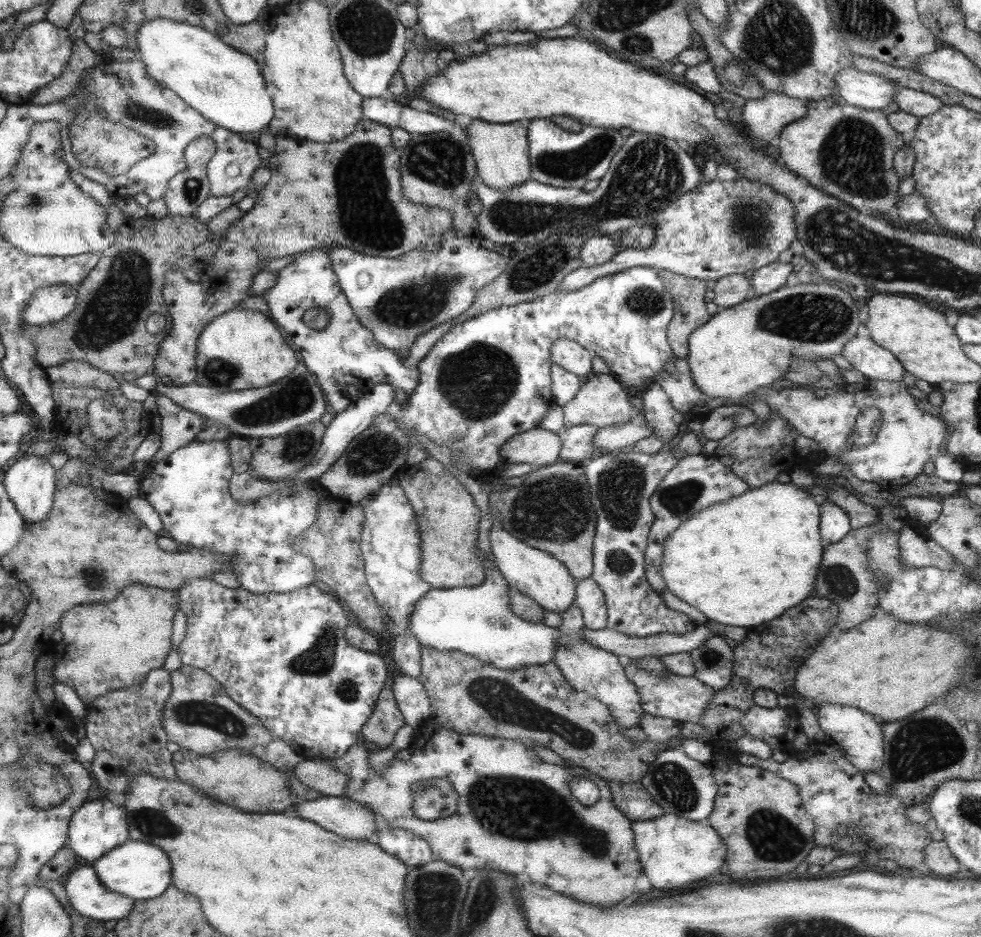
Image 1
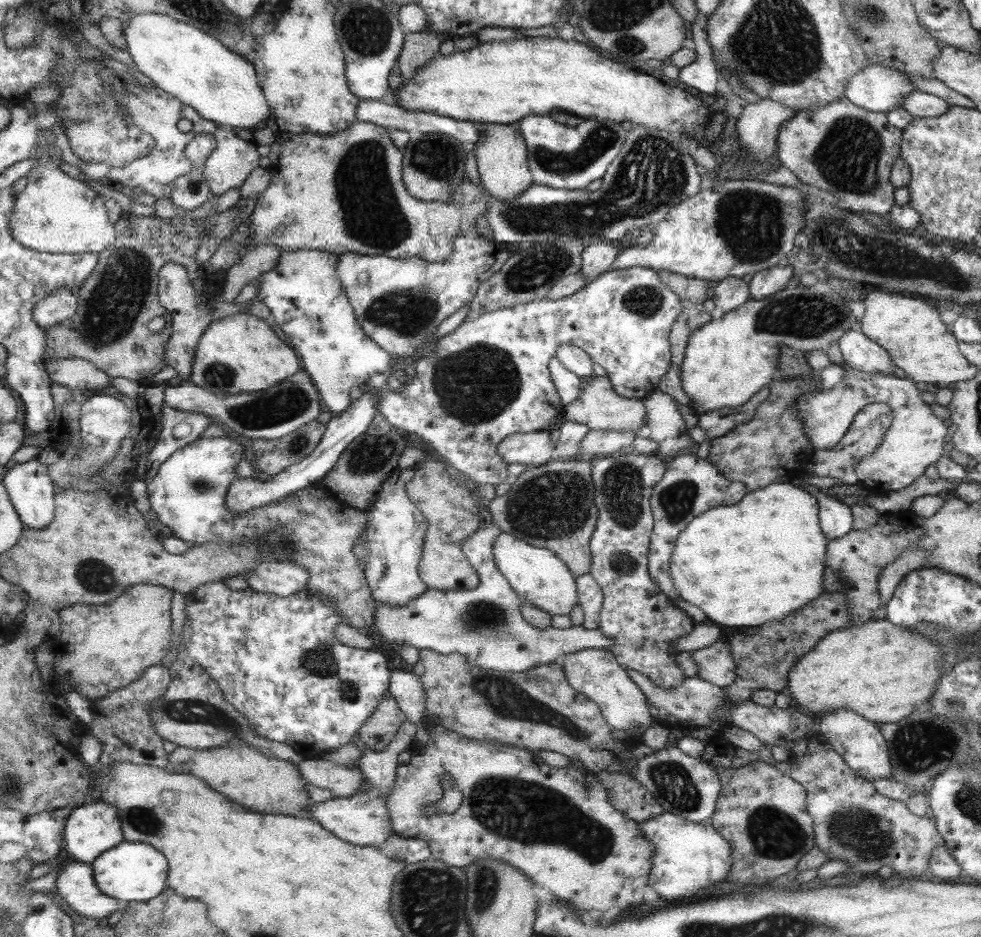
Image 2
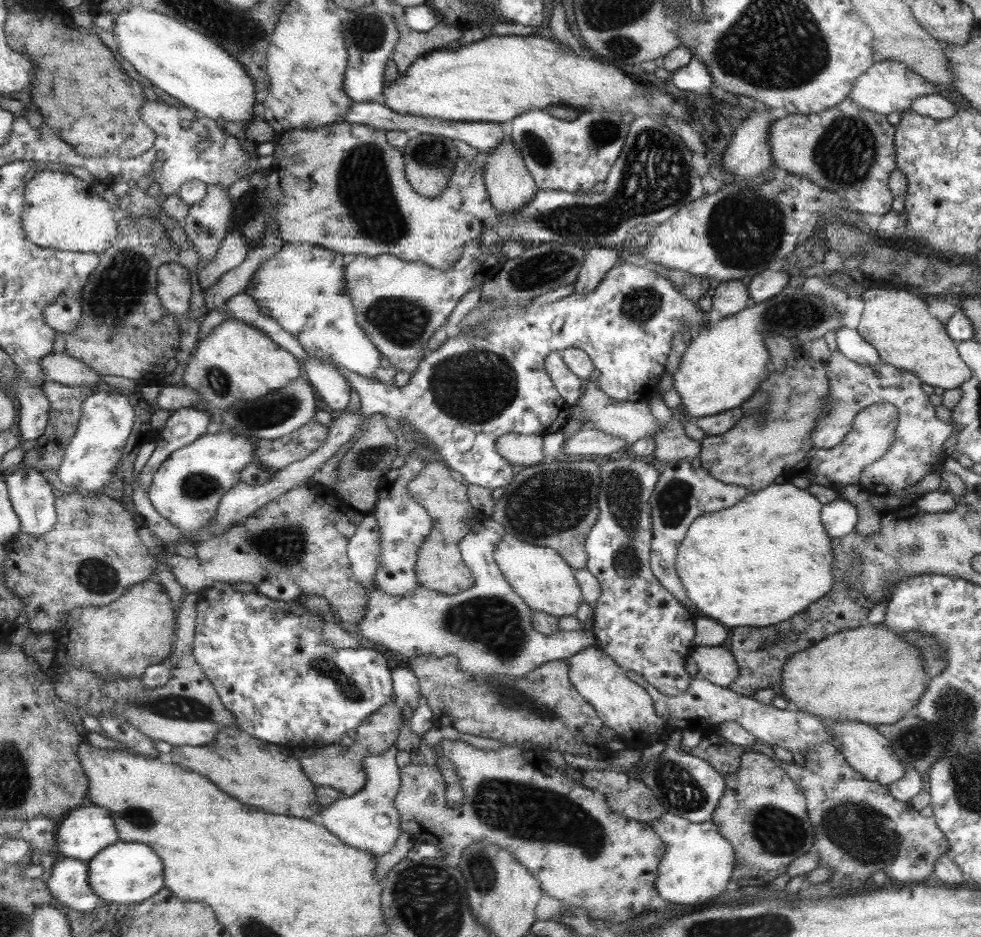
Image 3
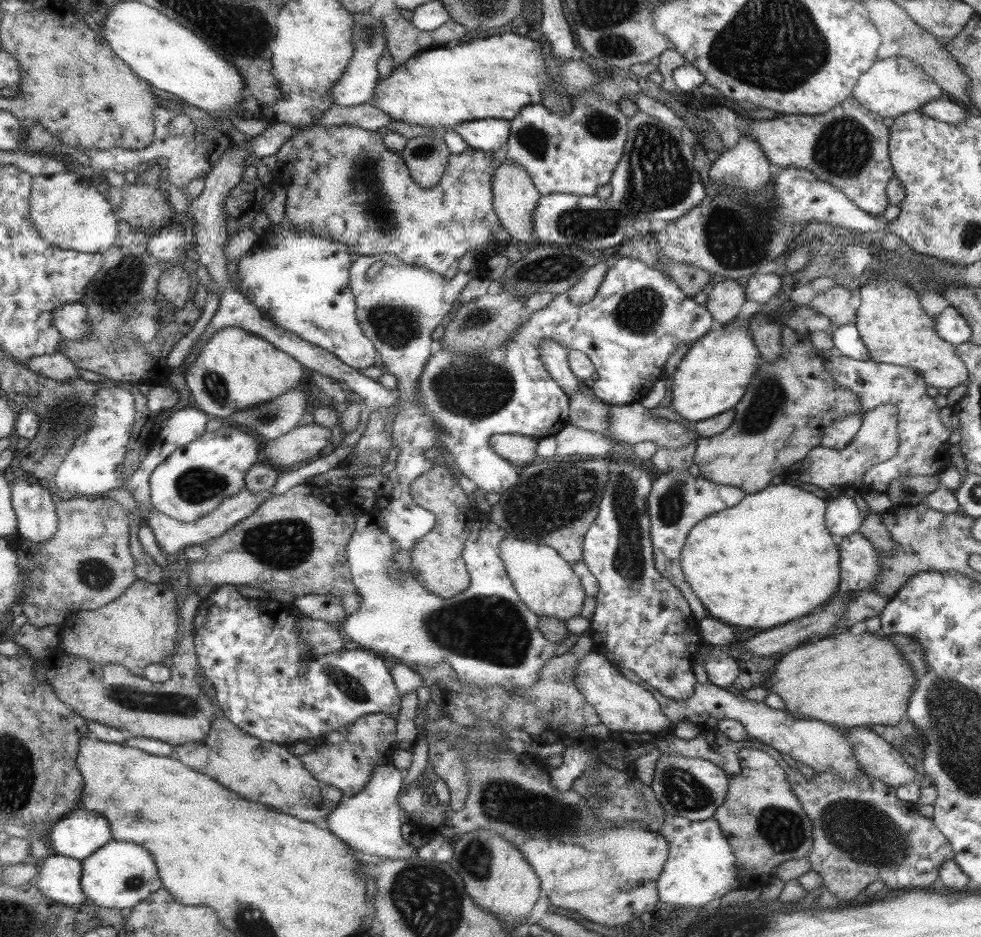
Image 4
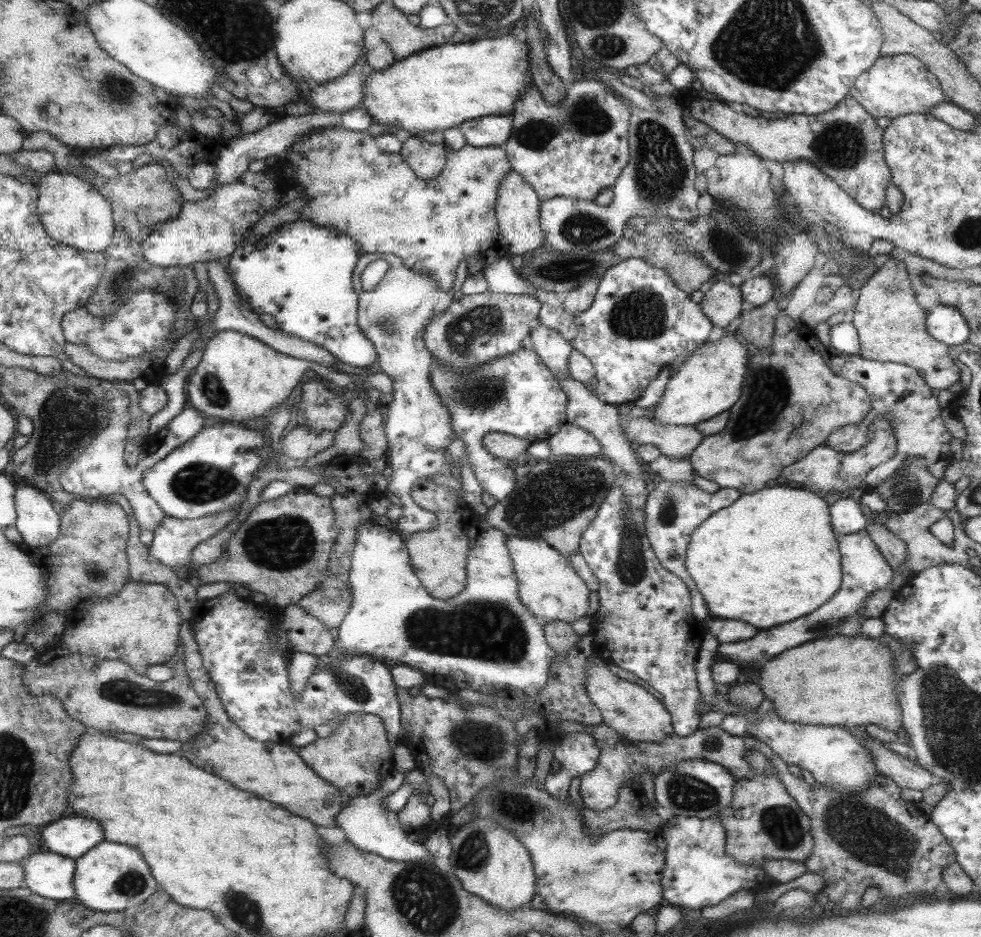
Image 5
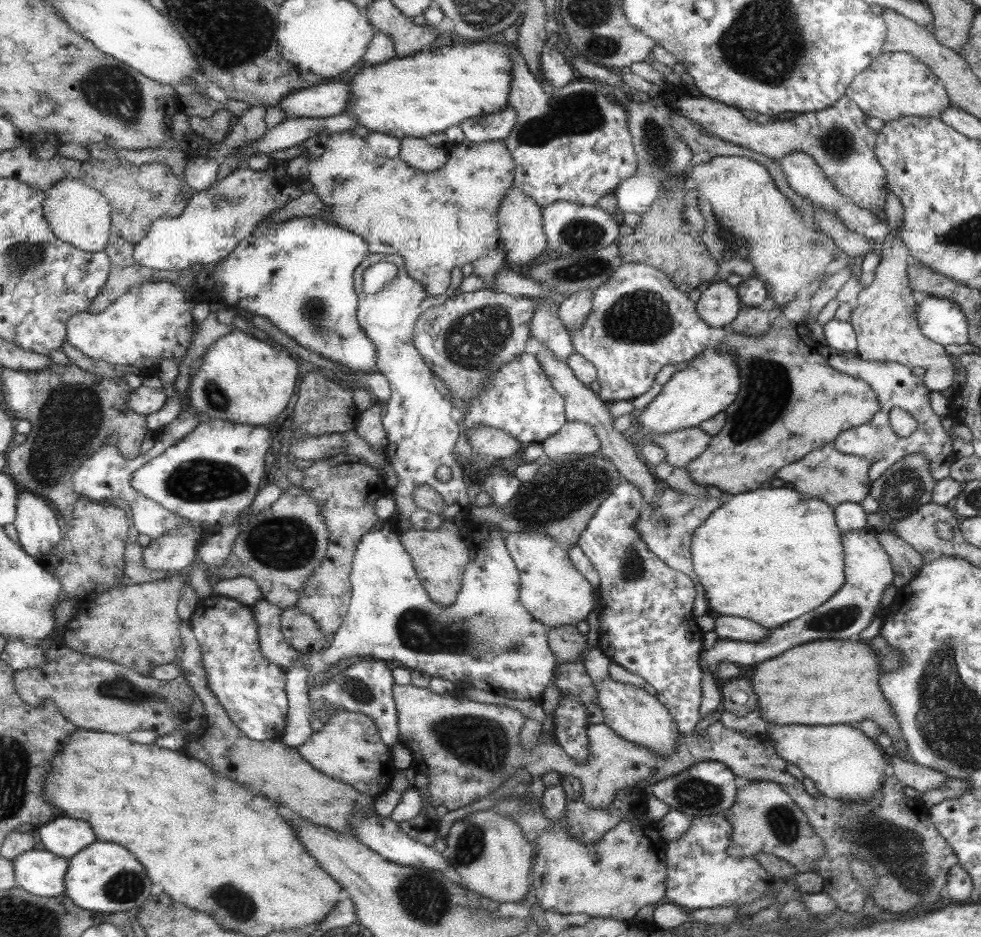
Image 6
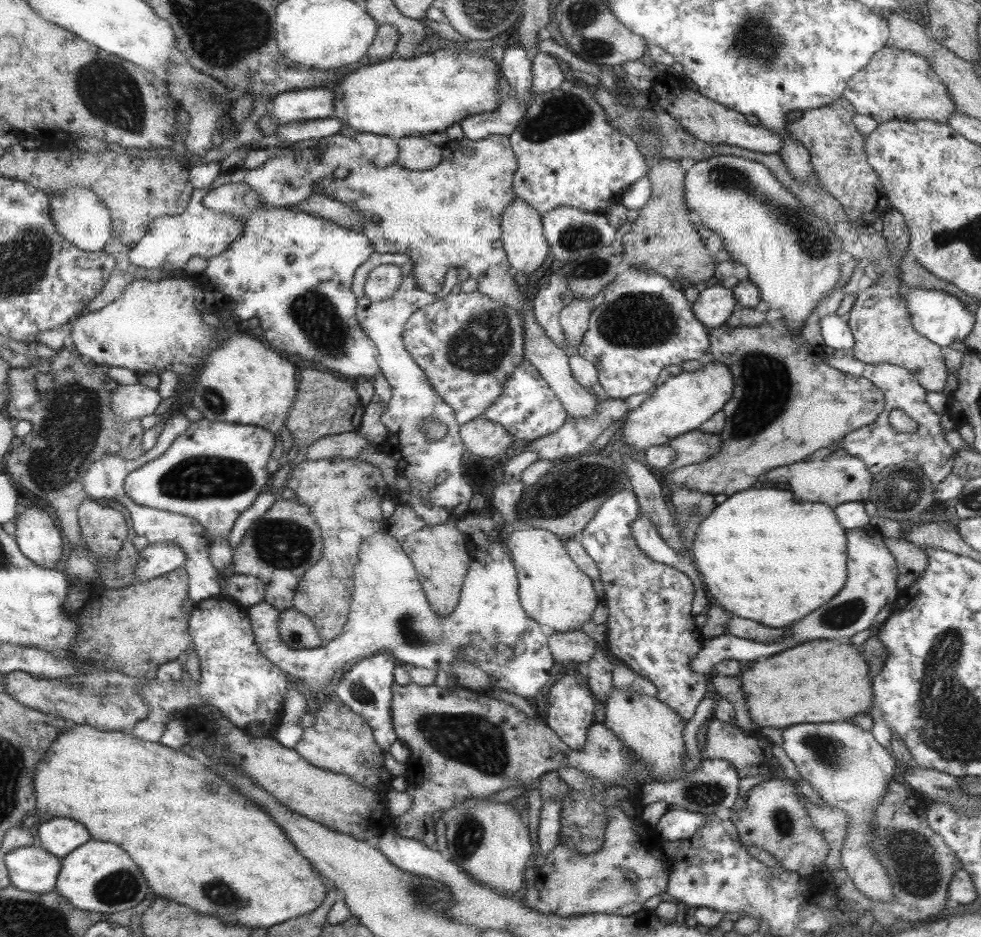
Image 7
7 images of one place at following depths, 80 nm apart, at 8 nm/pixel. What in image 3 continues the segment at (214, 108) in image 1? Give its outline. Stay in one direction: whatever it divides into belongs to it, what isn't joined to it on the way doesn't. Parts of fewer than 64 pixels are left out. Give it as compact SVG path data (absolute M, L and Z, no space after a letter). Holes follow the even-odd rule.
M133 6L116 15L113 36L118 41L119 52L140 75L147 78L156 90L163 90L171 98L179 100L183 107L201 113L214 121L243 124L253 120L255 85L239 60L211 44L205 36L199 36L183 23L175 22L168 15L159 14L143 6Z

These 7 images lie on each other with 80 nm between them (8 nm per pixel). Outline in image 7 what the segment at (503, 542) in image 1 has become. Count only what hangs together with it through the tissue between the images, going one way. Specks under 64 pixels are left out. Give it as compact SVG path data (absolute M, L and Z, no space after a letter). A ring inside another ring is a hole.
M531 527L508 530L504 535L505 546L508 546L509 554L512 554L517 578L520 579L521 606L527 611L529 618L536 620L552 632L577 630L581 625L589 622L597 606L597 596L595 590L591 588L591 579L573 562L564 543L548 530Z

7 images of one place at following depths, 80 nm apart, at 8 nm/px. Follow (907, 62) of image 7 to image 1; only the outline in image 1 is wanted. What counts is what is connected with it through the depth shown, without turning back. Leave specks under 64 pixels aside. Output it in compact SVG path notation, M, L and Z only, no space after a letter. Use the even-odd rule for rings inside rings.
M852 66L840 70L836 74L836 93L851 106L863 110L884 110L893 108L896 90L900 88L896 82L888 78L854 69Z

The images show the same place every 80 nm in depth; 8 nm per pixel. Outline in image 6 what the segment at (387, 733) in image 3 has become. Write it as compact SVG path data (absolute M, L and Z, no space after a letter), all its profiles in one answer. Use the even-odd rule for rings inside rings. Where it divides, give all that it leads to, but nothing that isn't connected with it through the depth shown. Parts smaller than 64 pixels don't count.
M336 709L319 730L295 749L318 771L341 779L366 795L376 797L393 785L390 781L395 768L391 765L390 747L380 741L372 719L364 714Z

